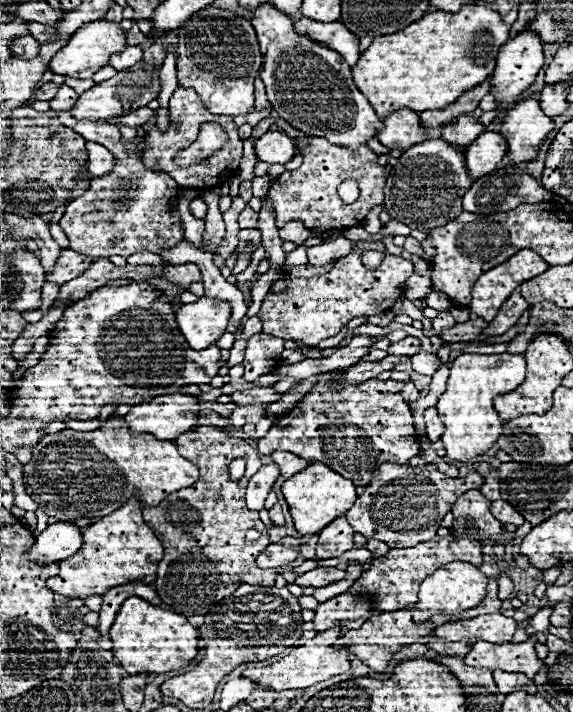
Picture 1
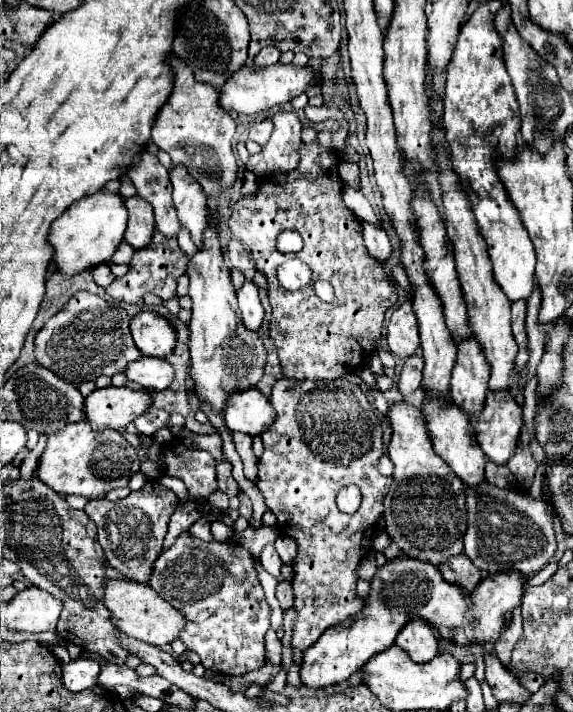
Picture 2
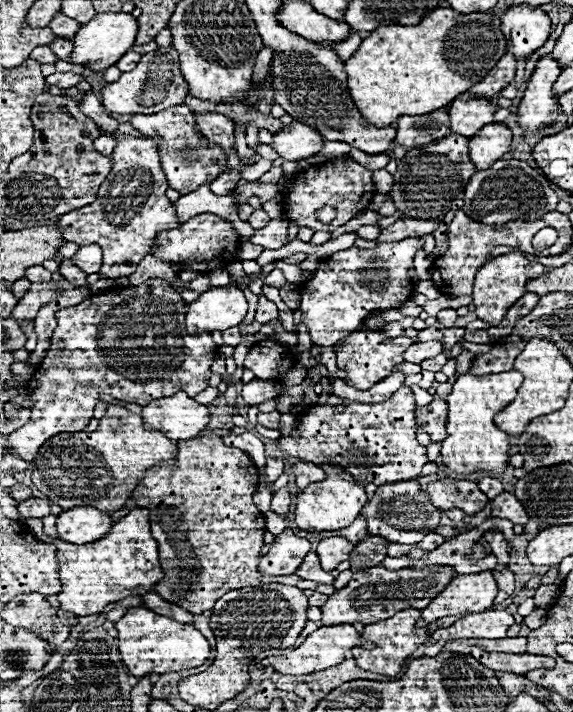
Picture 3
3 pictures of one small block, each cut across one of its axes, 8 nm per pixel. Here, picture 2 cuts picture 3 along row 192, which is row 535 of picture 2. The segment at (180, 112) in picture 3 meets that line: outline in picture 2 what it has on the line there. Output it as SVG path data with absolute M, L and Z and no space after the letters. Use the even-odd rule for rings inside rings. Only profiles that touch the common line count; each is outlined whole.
M182 532L176 544L156 560L150 586L186 616L186 628L180 632L180 640L188 646L188 650L200 656L206 670L226 676L240 676L266 664L264 634L270 628L270 606L258 582L254 556L240 542L204 542Z

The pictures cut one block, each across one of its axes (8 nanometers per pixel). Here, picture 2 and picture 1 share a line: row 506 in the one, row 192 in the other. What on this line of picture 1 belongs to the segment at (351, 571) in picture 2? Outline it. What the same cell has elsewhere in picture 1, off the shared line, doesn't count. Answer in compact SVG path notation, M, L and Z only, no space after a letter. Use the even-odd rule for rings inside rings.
M310 136L310 150L302 152L304 162L300 168L292 172L284 172L278 176L270 190L268 198L274 204L276 212L276 226L284 226L290 220L300 220L306 224L306 228L318 228L320 232L332 230L332 228L350 228L360 226L366 218L368 210L384 202L384 166L378 164L378 154L374 154L368 146L362 146L358 150L348 150L336 144L330 144L326 138ZM344 180L356 180L360 188L360 198L352 204L344 204L338 196L338 186Z

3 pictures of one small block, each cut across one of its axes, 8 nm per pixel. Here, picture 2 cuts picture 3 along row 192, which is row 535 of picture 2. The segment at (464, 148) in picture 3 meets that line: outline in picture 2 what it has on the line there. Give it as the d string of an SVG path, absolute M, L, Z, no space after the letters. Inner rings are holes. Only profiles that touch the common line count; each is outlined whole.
M394 402L388 408L392 438L388 454L394 464L394 484L384 498L384 530L406 556L416 556L432 564L444 562L448 556L462 554L462 538L466 532L464 486L452 468L434 452L426 434L420 410L406 402Z

